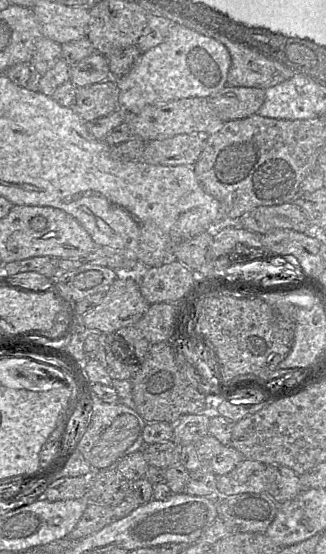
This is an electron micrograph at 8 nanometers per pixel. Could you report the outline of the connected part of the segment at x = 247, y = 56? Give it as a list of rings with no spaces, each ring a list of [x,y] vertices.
[[[210,30],[207,31],[211,32],[212,39],[222,43],[230,54],[231,66],[227,75],[227,86],[265,90],[295,76],[293,71],[281,64],[235,44]]]

